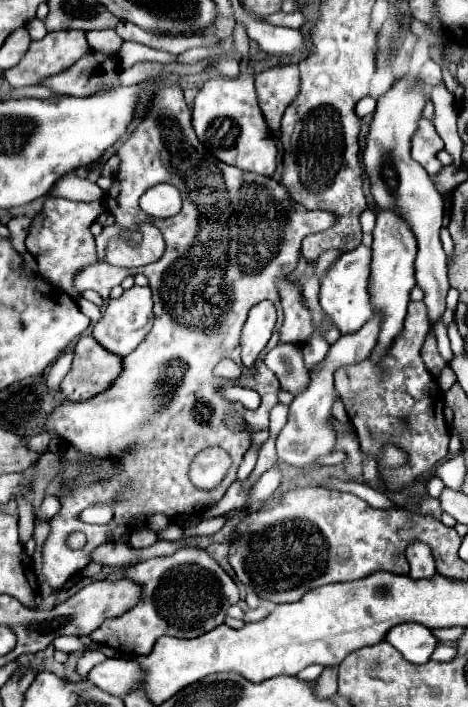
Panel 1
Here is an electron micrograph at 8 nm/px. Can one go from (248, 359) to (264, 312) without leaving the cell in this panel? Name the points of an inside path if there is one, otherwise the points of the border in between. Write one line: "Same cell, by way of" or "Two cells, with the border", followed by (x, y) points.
Same cell, by way of (255, 345)

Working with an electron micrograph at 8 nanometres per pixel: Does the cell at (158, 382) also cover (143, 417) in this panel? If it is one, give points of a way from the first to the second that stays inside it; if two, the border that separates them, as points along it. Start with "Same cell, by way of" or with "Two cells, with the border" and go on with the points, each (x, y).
Same cell, by way of (149, 399)

